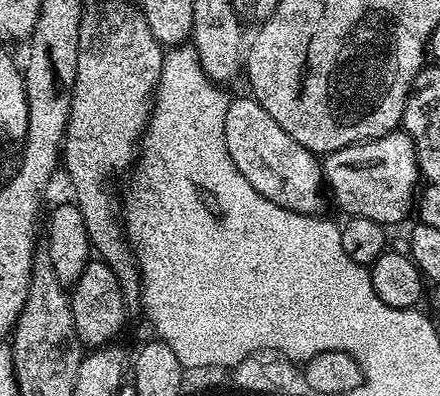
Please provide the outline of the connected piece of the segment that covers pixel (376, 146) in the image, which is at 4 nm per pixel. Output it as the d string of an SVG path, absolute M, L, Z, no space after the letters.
M403 131L387 133L372 141L347 145L327 154L322 161L322 176L327 192L336 200L338 208L348 217L374 219L385 227L391 227L408 212L413 212L414 198L422 174L416 163L416 148L410 135Z

